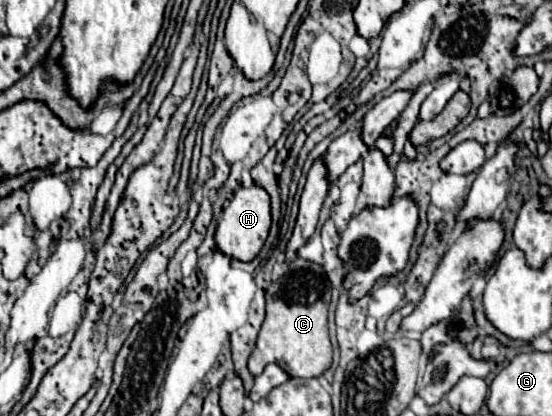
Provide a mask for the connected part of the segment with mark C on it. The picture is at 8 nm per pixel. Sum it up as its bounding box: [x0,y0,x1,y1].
[249,258,333,378]

